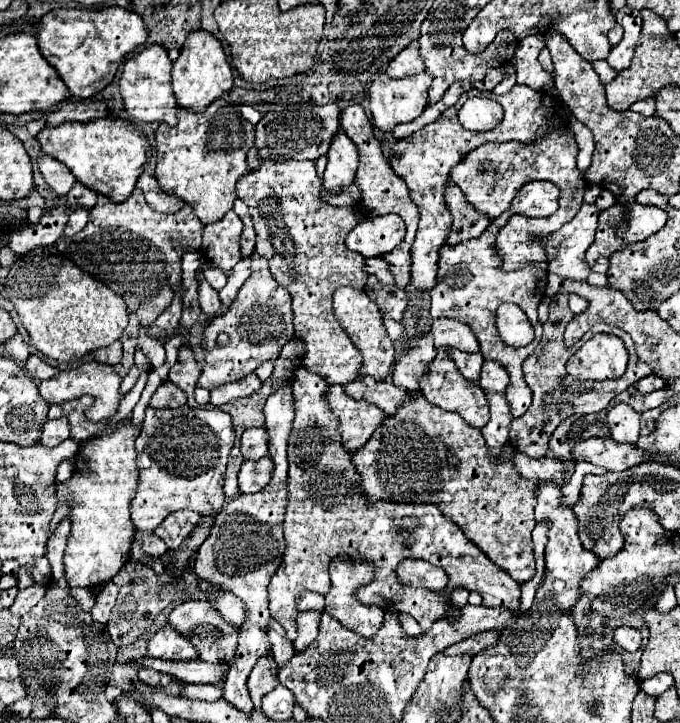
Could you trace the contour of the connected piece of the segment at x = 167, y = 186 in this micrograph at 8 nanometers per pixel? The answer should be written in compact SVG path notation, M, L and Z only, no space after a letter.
M218 99L218 103L212 103L202 115L194 115L192 111L178 109L178 125L170 127L166 123L160 123L156 131L156 171L154 177L162 191L176 195L184 203L188 203L196 217L208 225L220 221L236 201L236 183L242 175L250 173L246 163L246 153L254 145L254 125L248 123L238 105L228 105L224 99Z

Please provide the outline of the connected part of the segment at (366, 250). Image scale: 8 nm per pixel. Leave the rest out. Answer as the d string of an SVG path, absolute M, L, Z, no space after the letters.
M384 215L360 221L346 237L346 247L364 257L380 257L392 251L406 233L406 225L398 215Z

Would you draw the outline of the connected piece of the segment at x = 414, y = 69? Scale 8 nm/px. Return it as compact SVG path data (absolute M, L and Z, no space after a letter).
M410 43L410 47L406 47L406 51L402 51L402 55L398 55L396 59L390 61L386 75L392 79L404 79L410 75L418 75L424 71L424 63L418 55L418 43Z

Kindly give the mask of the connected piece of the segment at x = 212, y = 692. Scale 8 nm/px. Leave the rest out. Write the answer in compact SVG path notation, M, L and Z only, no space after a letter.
M182 685L180 695L200 701L218 701L222 697L222 689L218 685Z

